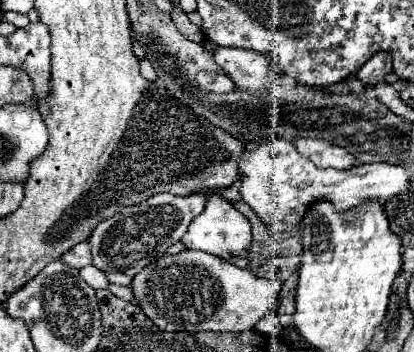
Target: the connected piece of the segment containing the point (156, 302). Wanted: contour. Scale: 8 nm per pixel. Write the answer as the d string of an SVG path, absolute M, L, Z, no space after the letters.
M183 250L175 256L161 256L133 276L131 290L137 306L159 328L169 332L243 332L251 330L281 300L281 282L259 278L245 268L237 268L217 256L197 250Z

